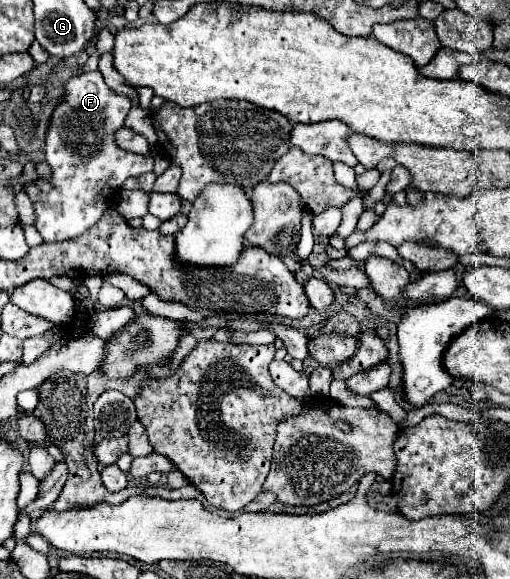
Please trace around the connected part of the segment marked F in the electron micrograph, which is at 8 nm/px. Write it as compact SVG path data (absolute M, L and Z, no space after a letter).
M100 72L72 76L64 84L64 98L54 108L50 126L46 132L46 146L44 146L44 158L48 166L52 168L52 176L36 178L34 182L24 186L24 192L32 200L32 206L36 212L34 226L44 238L44 242L60 242L60 240L82 236L82 232L90 230L102 218L104 210L114 206L116 194L128 178L132 176L136 178L136 176L142 176L144 172L152 172L154 168L152 156L142 156L142 154L122 150L116 142L116 132L124 126L124 120L130 108L132 108L132 100L128 96L120 96L114 90L110 90Z

